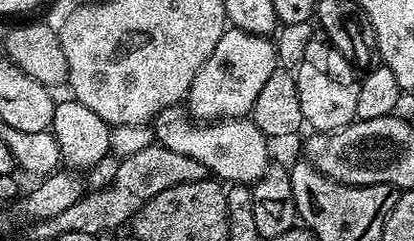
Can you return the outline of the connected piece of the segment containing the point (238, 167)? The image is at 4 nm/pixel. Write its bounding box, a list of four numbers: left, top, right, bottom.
[152,105,272,183]

